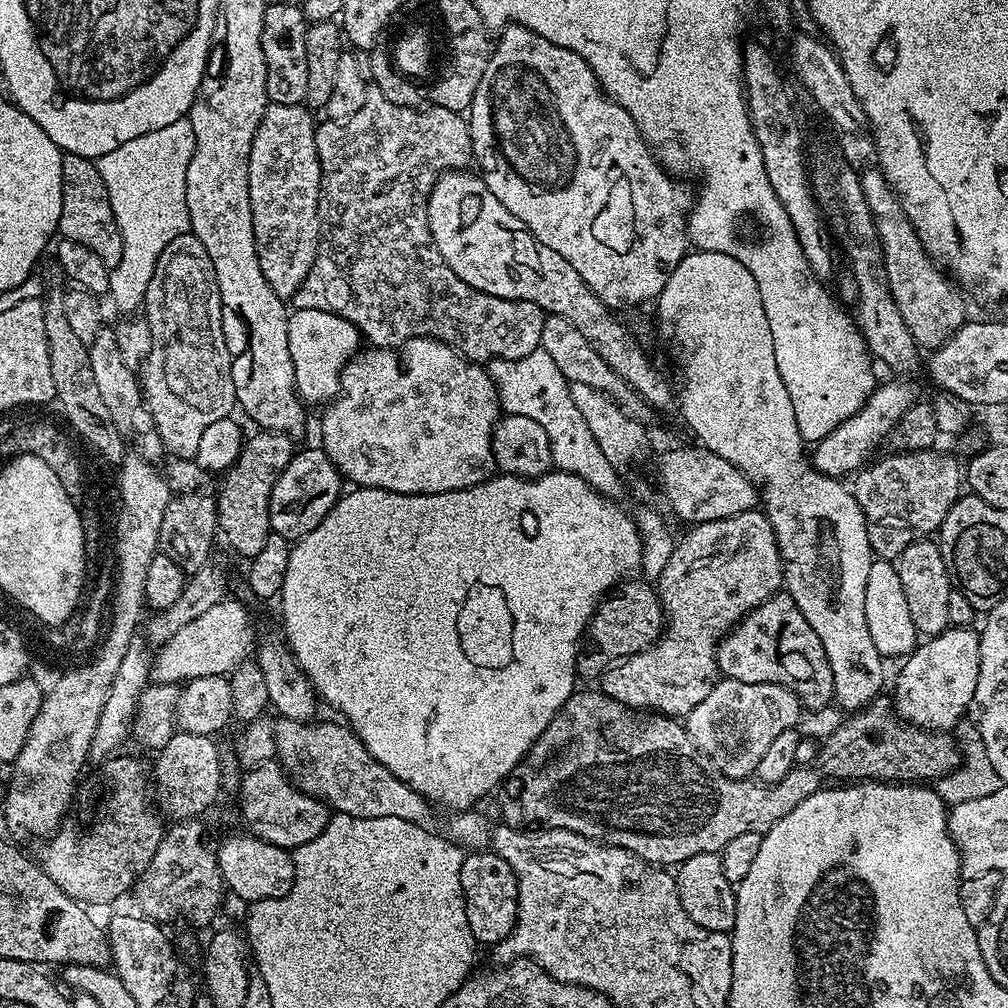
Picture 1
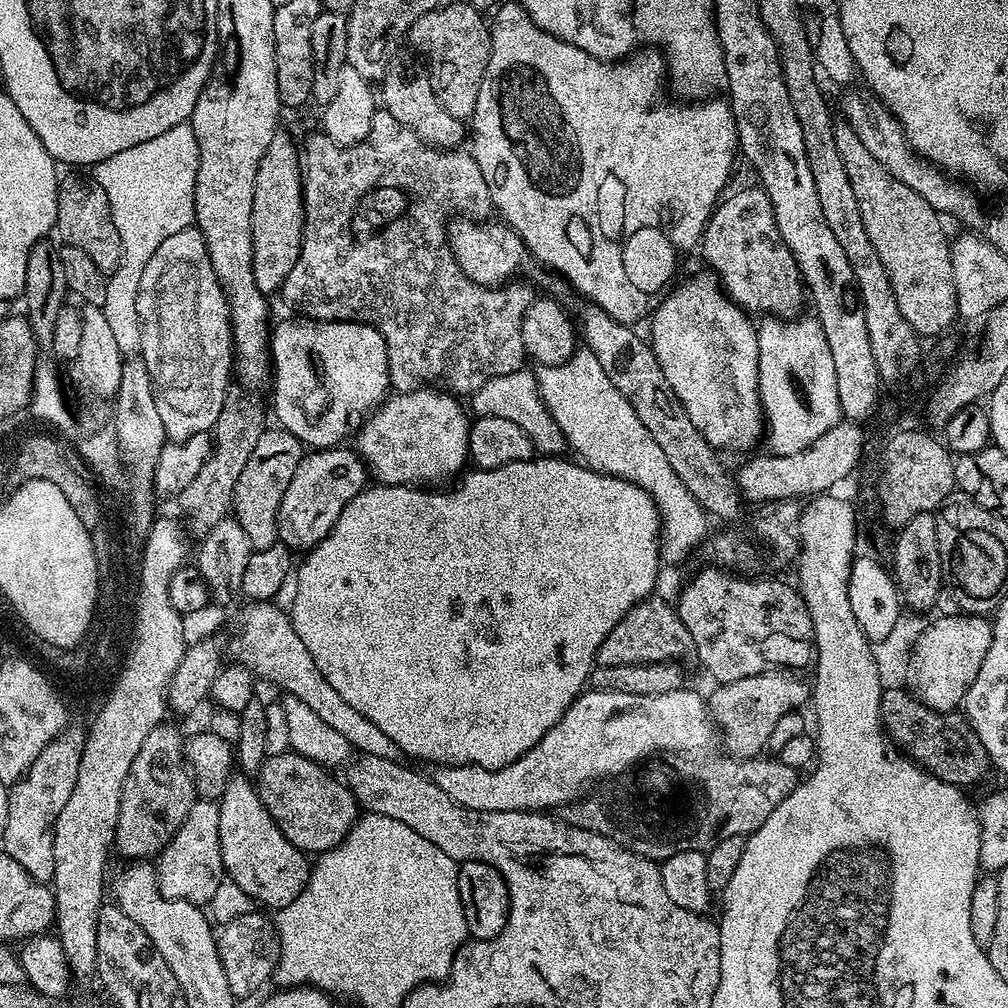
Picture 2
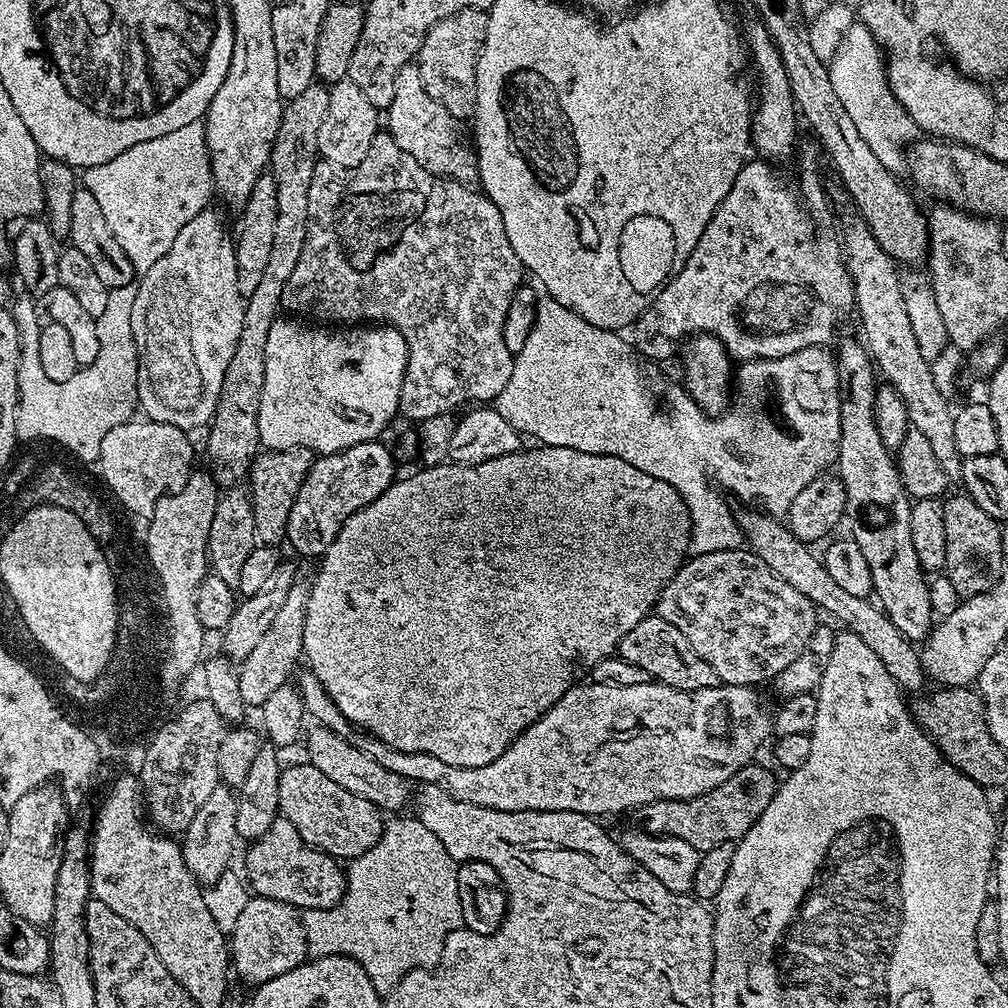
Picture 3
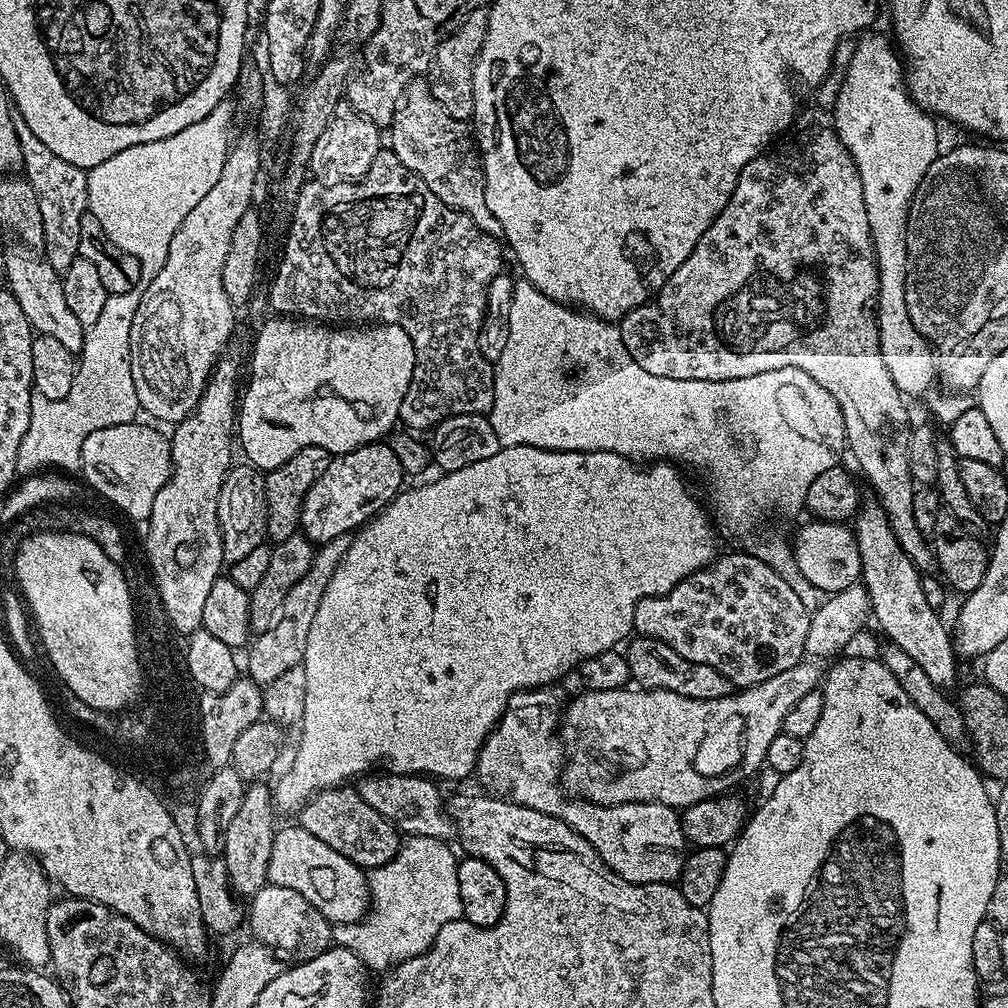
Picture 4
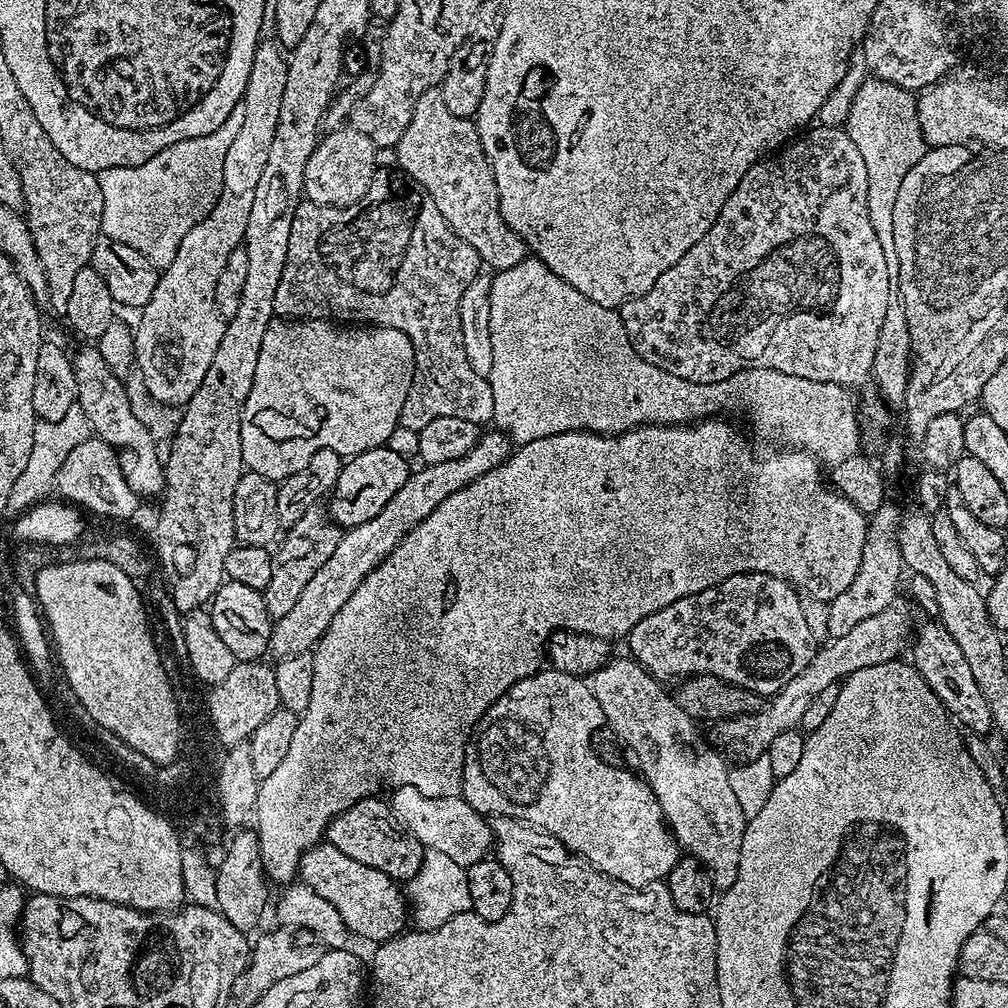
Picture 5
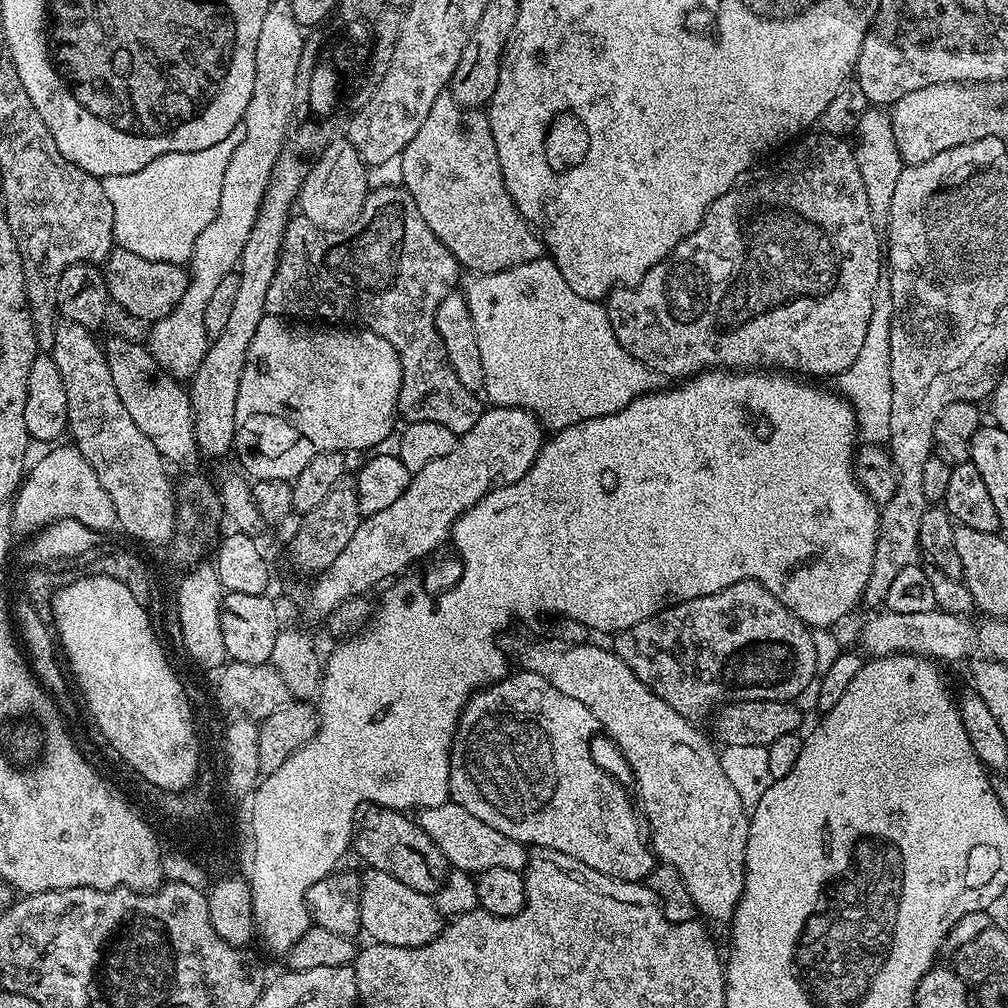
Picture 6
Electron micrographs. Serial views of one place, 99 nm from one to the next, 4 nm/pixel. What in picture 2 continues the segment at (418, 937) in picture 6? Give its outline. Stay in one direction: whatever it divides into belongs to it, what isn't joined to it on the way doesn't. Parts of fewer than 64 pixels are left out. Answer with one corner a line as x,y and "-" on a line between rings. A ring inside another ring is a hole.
233,774
219,805
218,842
227,879
236,882
257,905
265,904
260,905
265,909
279,910
294,902
308,881
309,857
278,830
274,818
254,791
253,781
247,775

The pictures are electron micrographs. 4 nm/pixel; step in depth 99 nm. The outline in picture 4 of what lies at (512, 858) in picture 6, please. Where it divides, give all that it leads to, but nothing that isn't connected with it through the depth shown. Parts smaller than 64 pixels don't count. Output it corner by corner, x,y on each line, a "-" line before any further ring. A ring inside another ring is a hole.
390,772
365,775
359,784
360,797
401,833
408,836
429,836
445,842
453,839
452,817
448,815
445,797
440,797
440,792
436,789
435,779
421,775
399,776
396,772

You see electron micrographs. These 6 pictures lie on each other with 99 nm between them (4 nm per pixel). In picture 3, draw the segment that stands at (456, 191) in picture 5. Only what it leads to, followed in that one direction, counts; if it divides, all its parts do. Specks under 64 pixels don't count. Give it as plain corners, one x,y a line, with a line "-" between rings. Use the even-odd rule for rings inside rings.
415,62
398,70
398,78
394,78
394,98
386,109
386,131
394,138
394,142
398,142
398,146
402,146
402,150
406,150
406,154
410,154
410,158
414,158
414,162
418,162
418,166
422,166
430,174
444,177
445,180
456,180
469,186
475,185
478,180
476,154
469,129
467,132
464,128
467,127
458,118
454,118
450,110
446,110
439,102
434,102
430,94
426,94
426,86
422,86
422,74

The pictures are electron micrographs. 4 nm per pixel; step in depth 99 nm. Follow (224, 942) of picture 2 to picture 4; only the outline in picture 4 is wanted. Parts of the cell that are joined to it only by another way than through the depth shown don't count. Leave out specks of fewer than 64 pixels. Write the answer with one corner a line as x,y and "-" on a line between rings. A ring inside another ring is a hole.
265,884
258,894
250,898
250,906
246,908
246,924
252,927
252,932
257,941
265,944
277,953
292,952
296,948
297,961
303,962
310,958
318,958
318,954
328,951
333,947
333,925
328,919
306,902
298,890
286,890
286,886

